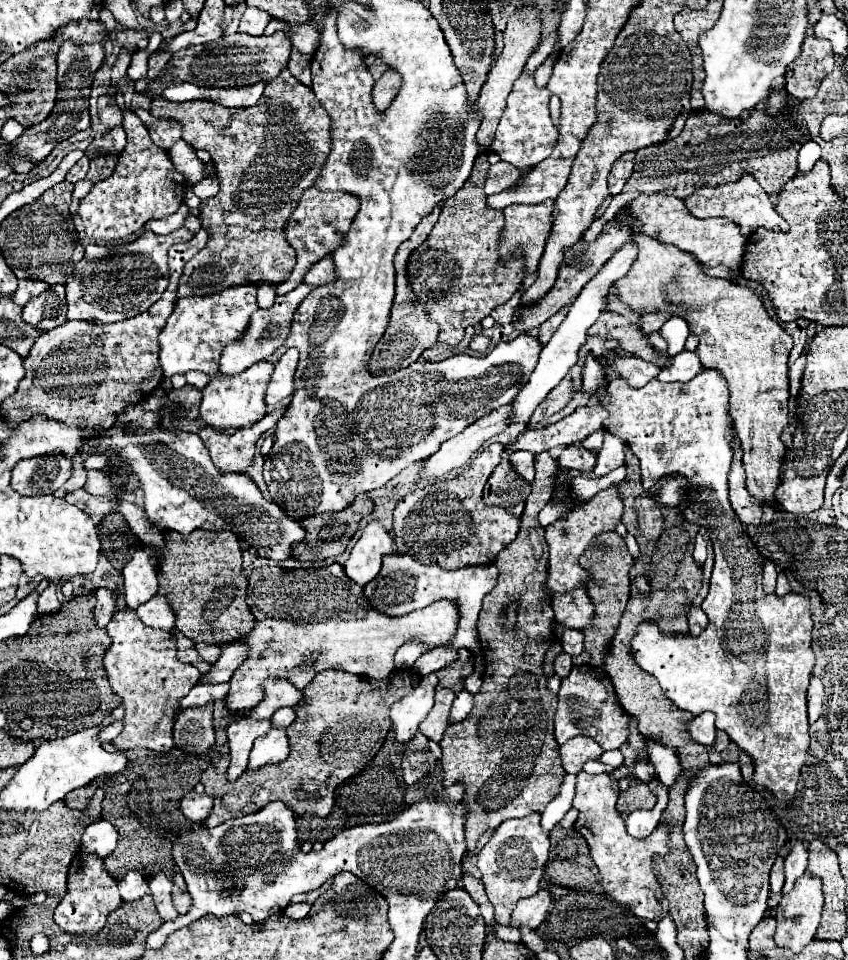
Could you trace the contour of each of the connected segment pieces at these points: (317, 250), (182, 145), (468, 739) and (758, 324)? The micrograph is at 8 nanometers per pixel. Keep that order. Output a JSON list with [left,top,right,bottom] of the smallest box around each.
[[276,189,358,295],[168,141,210,185],[440,453,566,855],[614,231,792,507]]

